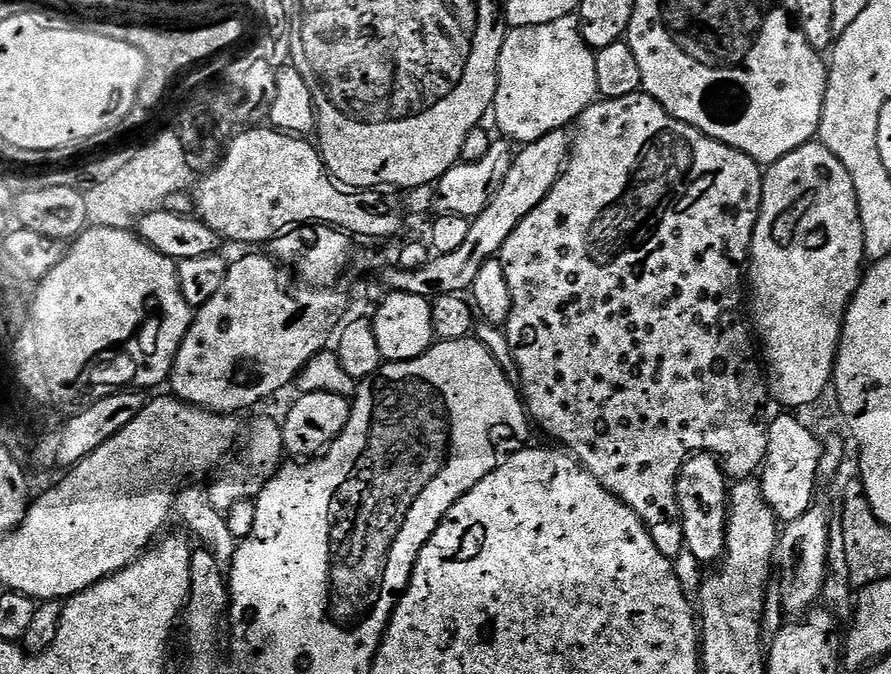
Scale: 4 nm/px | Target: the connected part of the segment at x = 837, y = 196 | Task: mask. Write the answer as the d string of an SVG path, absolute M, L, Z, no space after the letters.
M809 142L798 150L786 154L778 162L767 165L764 172L764 189L762 190L762 202L758 222L754 226L752 235L752 251L746 265L747 283L752 283L746 292L746 308L750 313L750 324L754 329L755 339L762 349L762 360L766 365L766 383L773 401L777 400L784 410L803 410L815 400L819 400L823 392L829 391L836 371L836 355L840 349L840 339L844 329L844 317L848 314L848 307L852 304L854 294L860 285L860 277L866 271L866 257L864 255L864 235L862 234L862 222L858 214L858 198L854 194L854 182L850 182L850 174L846 174L846 166L826 150L826 146L819 142Z

